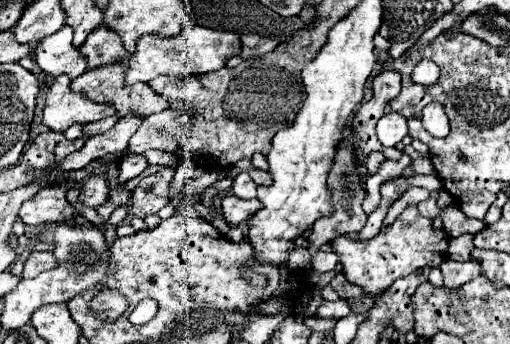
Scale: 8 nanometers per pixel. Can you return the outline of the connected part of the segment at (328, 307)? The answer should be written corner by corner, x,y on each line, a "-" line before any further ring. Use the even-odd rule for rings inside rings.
344,299
324,301
316,311
318,319
340,319
340,317
346,317
346,315
350,315
350,305

